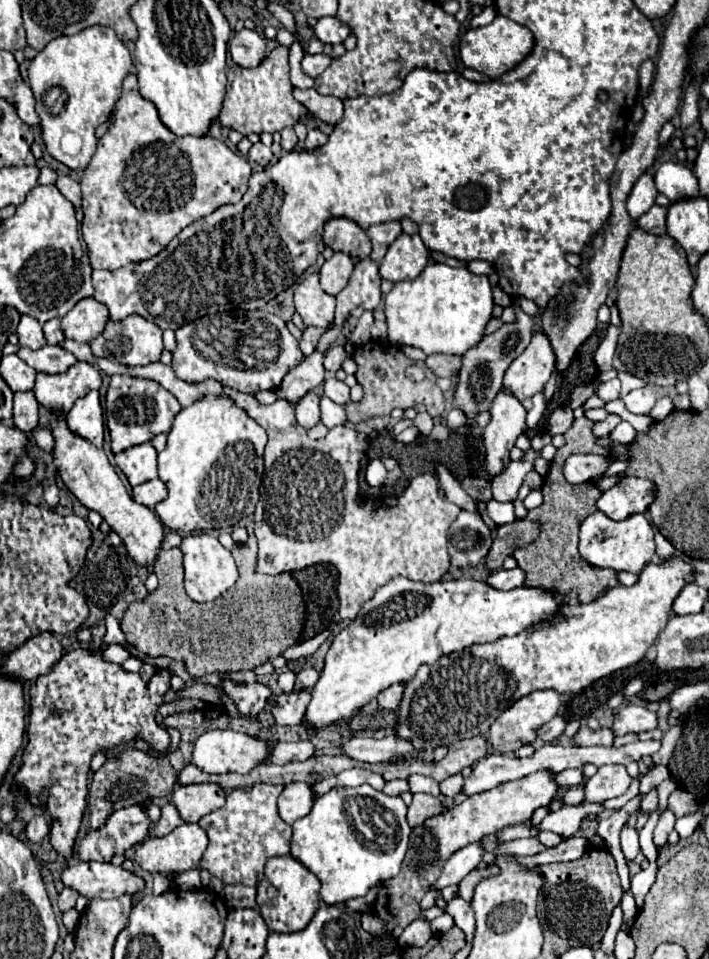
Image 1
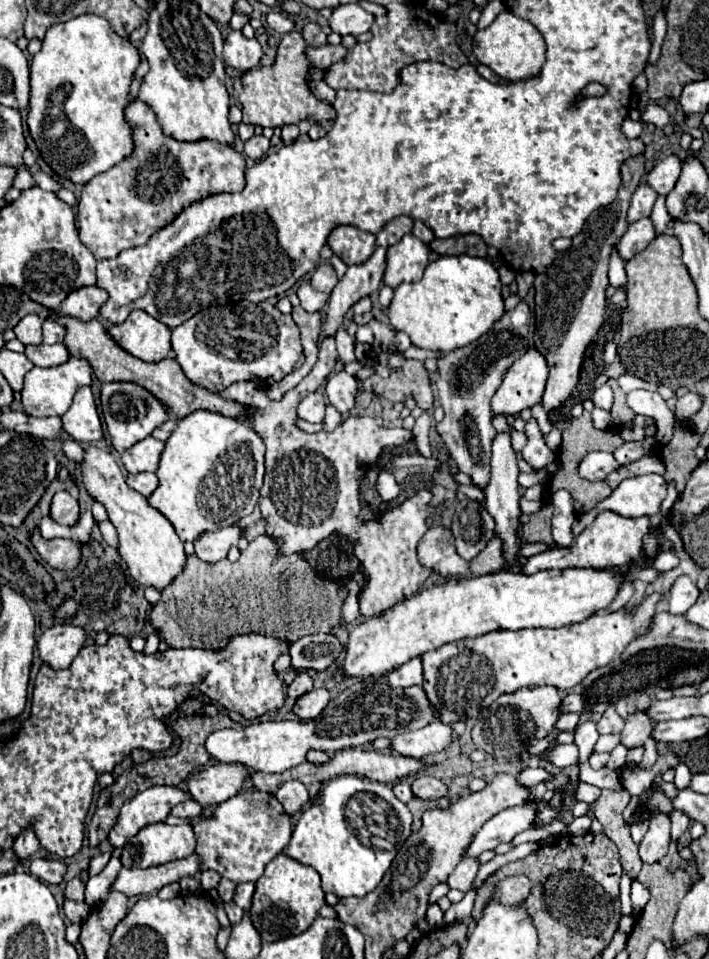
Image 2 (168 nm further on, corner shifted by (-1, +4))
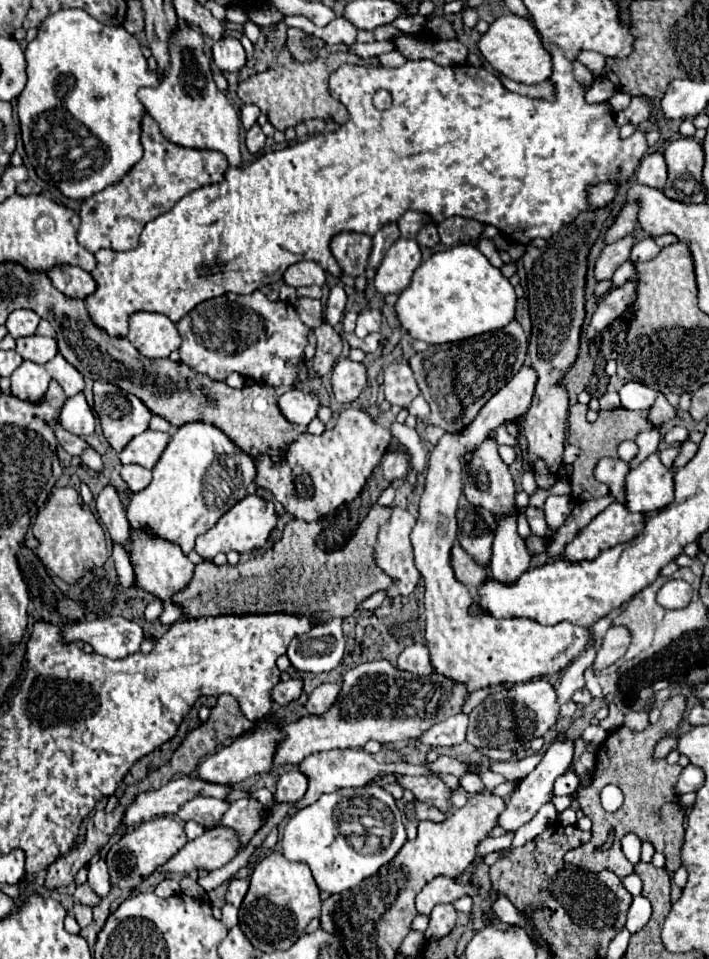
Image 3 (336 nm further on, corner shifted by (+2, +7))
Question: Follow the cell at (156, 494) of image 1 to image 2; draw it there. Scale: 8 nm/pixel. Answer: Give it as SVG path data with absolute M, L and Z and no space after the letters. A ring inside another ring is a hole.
M141 472L141 474L129 474L127 476L127 486L137 490L139 494L143 494L145 498L149 498L155 488L159 486L159 478L153 472Z

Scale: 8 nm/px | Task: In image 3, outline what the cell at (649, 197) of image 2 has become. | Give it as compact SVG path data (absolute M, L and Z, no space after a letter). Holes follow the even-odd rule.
M636 203L626 205L626 207L622 209L620 217L606 229L606 233L604 233L604 243L610 245L610 243L620 241L622 237L630 235L630 233L636 229L636 225L638 225L636 215L638 215L638 205L636 205Z

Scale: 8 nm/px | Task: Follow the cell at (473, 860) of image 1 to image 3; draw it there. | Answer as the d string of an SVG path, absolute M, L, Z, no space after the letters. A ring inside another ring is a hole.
M556 737L556 739L546 747L544 757L542 757L542 761L536 765L536 769L534 769L532 773L528 773L528 775L522 779L522 783L514 789L514 793L512 793L512 797L510 797L510 801L508 801L508 805L506 805L506 809L502 811L502 815L500 815L500 819L498 819L498 825L502 825L506 831L516 831L518 827L526 825L526 823L538 813L538 809L554 797L552 785L554 785L556 777L560 777L562 773L566 773L566 771L570 769L572 757L574 757L574 741L568 739L568 737L562 737L562 739Z

